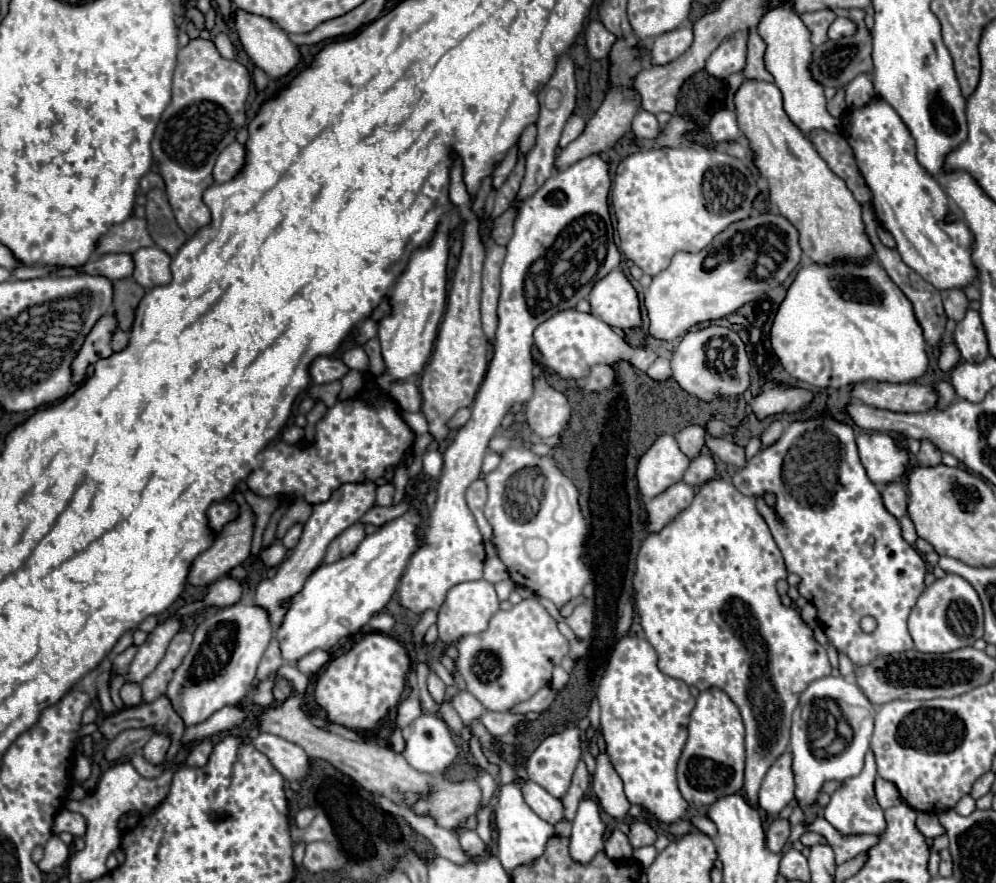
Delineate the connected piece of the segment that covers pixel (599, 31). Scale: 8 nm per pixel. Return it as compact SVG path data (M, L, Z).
M591 21L585 29L585 41L593 59L605 59L615 43L615 35L609 33L603 23Z

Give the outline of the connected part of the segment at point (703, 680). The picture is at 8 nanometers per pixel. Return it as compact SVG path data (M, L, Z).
M725 479L701 485L691 507L679 513L661 533L653 533L643 541L633 577L637 613L647 641L659 653L659 669L699 691L719 687L737 705L745 725L745 797L751 807L757 807L757 791L767 769L789 747L791 713L797 707L801 691L813 679L831 675L825 647L811 637L811 629L801 621L798 610L781 605L779 595L771 593L771 585L786 577L781 551L755 509L753 499L739 493Z

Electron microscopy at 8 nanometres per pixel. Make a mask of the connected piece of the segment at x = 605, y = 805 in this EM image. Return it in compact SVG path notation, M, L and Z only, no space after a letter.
M599 739L599 747L601 747L601 755L597 757L597 771L593 775L593 793L599 807L607 815L611 815L617 821L623 821L627 817L631 803L623 793L623 783L619 775L615 773L609 757L605 755L603 739Z

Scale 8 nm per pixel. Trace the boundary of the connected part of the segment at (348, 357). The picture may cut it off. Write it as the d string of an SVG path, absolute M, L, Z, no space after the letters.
M355 346L346 350L342 354L342 361L350 368L358 371L366 371L368 369L369 359L364 349L360 346Z

